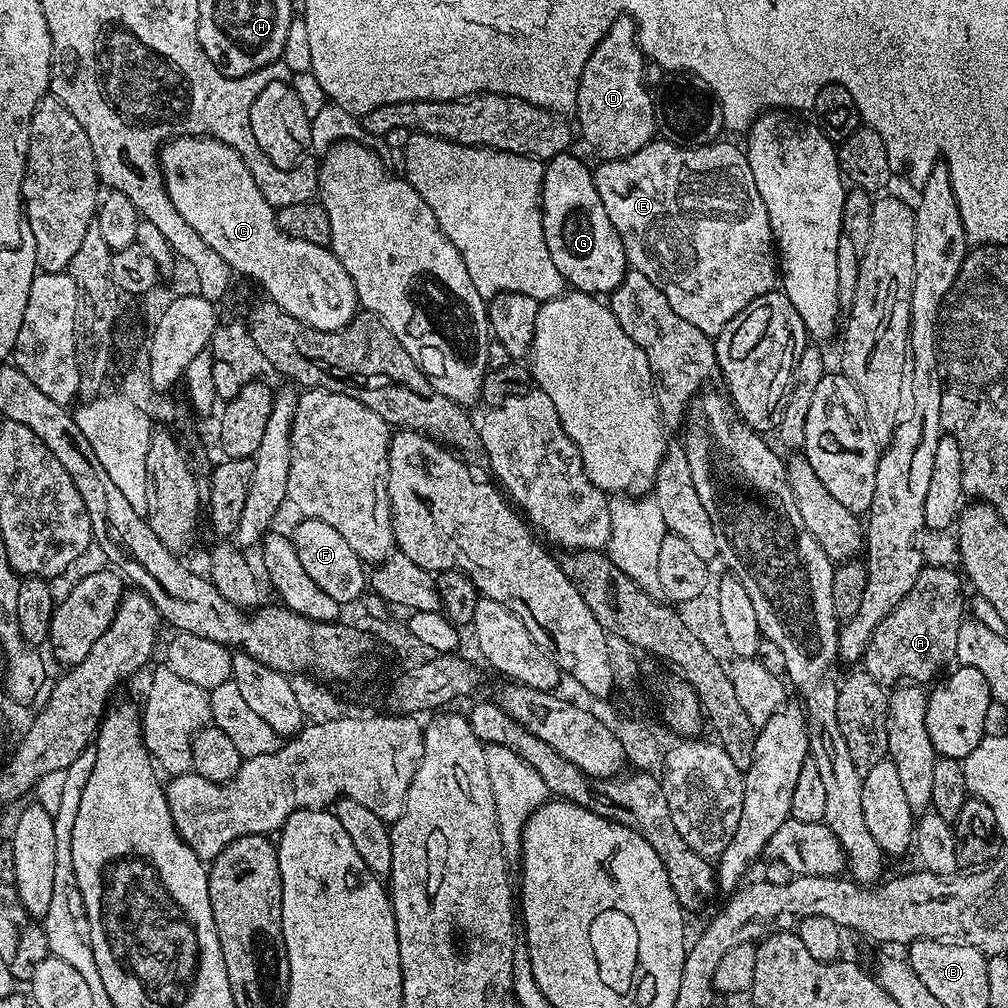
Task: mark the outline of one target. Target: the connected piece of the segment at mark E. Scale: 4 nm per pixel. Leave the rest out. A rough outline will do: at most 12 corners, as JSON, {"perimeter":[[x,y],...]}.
{"perimeter":[[745,149],[592,173],[629,265],[713,338],[778,284]]}

